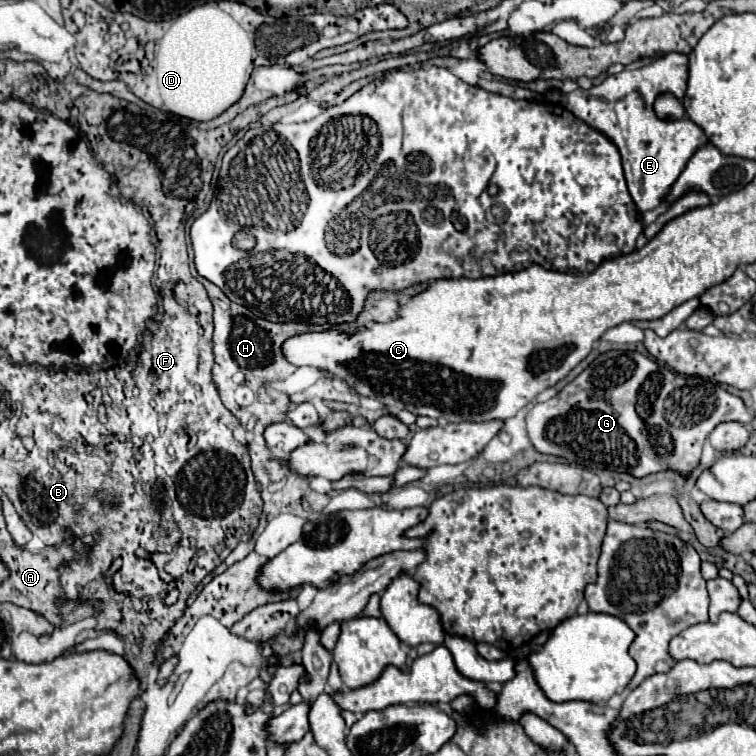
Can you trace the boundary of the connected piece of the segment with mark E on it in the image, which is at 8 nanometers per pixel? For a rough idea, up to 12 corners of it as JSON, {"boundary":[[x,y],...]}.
{"boundary":[[688,56],[548,90],[622,154],[638,214],[660,206],[708,142],[692,120],[660,120],[684,98]]}

